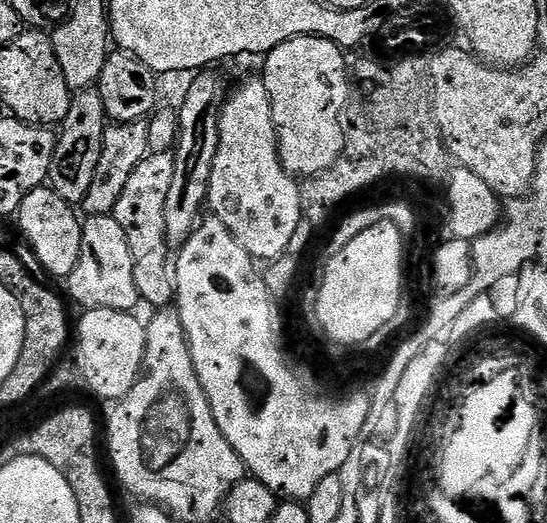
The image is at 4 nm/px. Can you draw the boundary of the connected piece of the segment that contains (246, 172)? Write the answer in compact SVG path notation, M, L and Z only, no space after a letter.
M264 78L249 79L234 91L232 88L221 108L219 145L211 165L207 207L255 261L280 258L299 226L301 188L281 163Z

